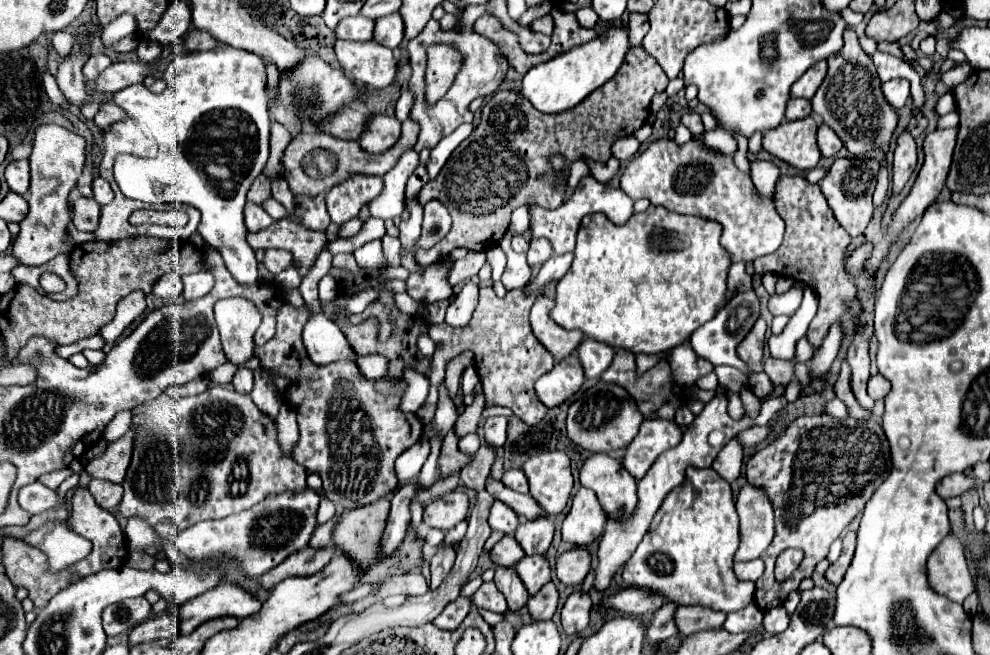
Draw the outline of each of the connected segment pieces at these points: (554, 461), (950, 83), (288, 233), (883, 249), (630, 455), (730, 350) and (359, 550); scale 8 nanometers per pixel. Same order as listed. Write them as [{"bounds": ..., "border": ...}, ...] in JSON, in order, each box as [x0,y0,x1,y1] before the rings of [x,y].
[{"bounds":[522,452,574,516],"border":[[[544,452],[540,456],[532,456],[524,466],[522,466],[528,482],[530,482],[530,494],[532,498],[542,506],[542,510],[550,516],[560,514],[570,498],[574,478],[570,472],[570,458],[564,452]]]},{"bounds":[942,64,972,92],"border":[[[962,64],[960,68],[952,68],[950,72],[946,72],[944,78],[942,78],[942,82],[946,84],[948,92],[952,92],[954,86],[958,86],[960,82],[964,82],[964,78],[968,76],[968,72],[972,72],[972,68],[968,64]]]},{"bounds":[248,218,326,278],"border":[[[288,218],[272,222],[268,228],[248,234],[248,244],[256,248],[284,248],[292,252],[292,260],[300,264],[300,276],[304,278],[306,272],[312,270],[316,264],[316,256],[322,250],[322,240],[326,240],[324,232],[316,232],[310,228],[302,228]]]},{"bounds":[864,128,956,276],"border":[[[956,128],[934,130],[932,134],[928,134],[928,136],[924,138],[924,164],[922,164],[922,170],[918,172],[918,178],[916,178],[910,194],[904,198],[904,202],[902,202],[902,204],[898,206],[898,210],[894,212],[892,222],[890,222],[886,234],[882,236],[882,240],[880,240],[878,244],[874,244],[872,254],[870,254],[870,258],[866,260],[866,264],[864,264],[864,272],[866,272],[868,276],[874,276],[874,274],[876,274],[876,270],[880,268],[880,264],[884,262],[884,258],[888,256],[894,240],[904,232],[904,228],[906,228],[910,222],[914,222],[916,218],[920,218],[920,216],[924,214],[924,210],[926,210],[930,204],[936,202],[940,190],[944,188],[944,182],[946,182],[946,176],[948,176],[948,168],[950,168],[950,164],[952,164],[954,144],[956,144]]]},{"bounds":[622,420,682,480],"border":[[[644,420],[638,436],[628,444],[622,464],[636,480],[640,480],[654,464],[654,460],[662,452],[674,448],[680,440],[682,440],[682,430],[676,422]]]},{"bounds":[690,290,772,398],"border":[[[748,290],[748,292],[736,294],[736,296],[718,312],[718,316],[716,316],[714,320],[710,320],[708,324],[700,326],[700,328],[692,334],[690,344],[692,344],[692,348],[696,350],[698,356],[710,360],[714,366],[718,366],[718,364],[728,364],[728,366],[734,366],[734,368],[738,368],[740,372],[744,372],[744,374],[748,376],[750,386],[752,386],[752,390],[756,392],[756,396],[758,396],[758,398],[764,398],[766,394],[772,392],[772,382],[770,382],[770,378],[768,378],[766,374],[754,374],[754,372],[750,372],[750,368],[744,364],[744,360],[740,360],[740,356],[736,354],[736,346],[738,346],[738,344],[744,340],[744,336],[752,330],[752,326],[754,326],[754,322],[756,322],[758,318],[760,318],[760,300],[758,300],[756,292],[754,292],[754,290]]]},{"bounds":[330,498,390,564],"border":[[[382,498],[368,506],[342,512],[334,526],[330,544],[336,552],[356,556],[360,564],[372,564],[372,556],[376,556],[376,548],[380,548],[384,522],[388,520],[388,508],[390,500]]]}]

